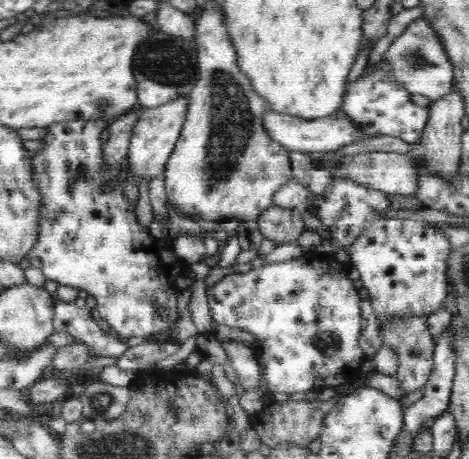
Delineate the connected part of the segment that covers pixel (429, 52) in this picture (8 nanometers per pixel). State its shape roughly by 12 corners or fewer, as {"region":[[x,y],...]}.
{"region":[[425,16],[384,53],[411,95],[435,102],[453,86],[452,61]]}

